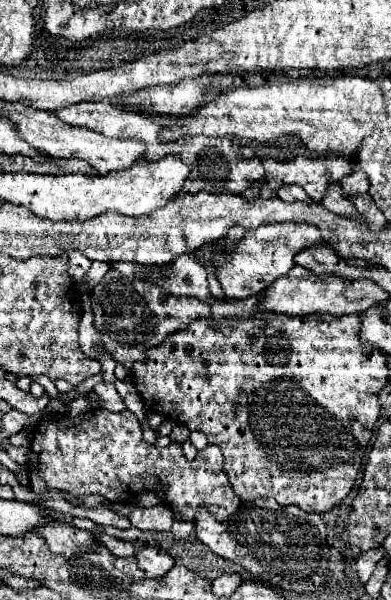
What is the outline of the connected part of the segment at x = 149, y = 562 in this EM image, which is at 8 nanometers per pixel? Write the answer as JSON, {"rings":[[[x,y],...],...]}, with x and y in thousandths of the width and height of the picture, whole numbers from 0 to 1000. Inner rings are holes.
{"rings":[[[371,910],[366,917],[355,917],[350,937],[355,937],[355,947],[386,963],[422,960],[448,940],[448,933],[407,910]]]}

